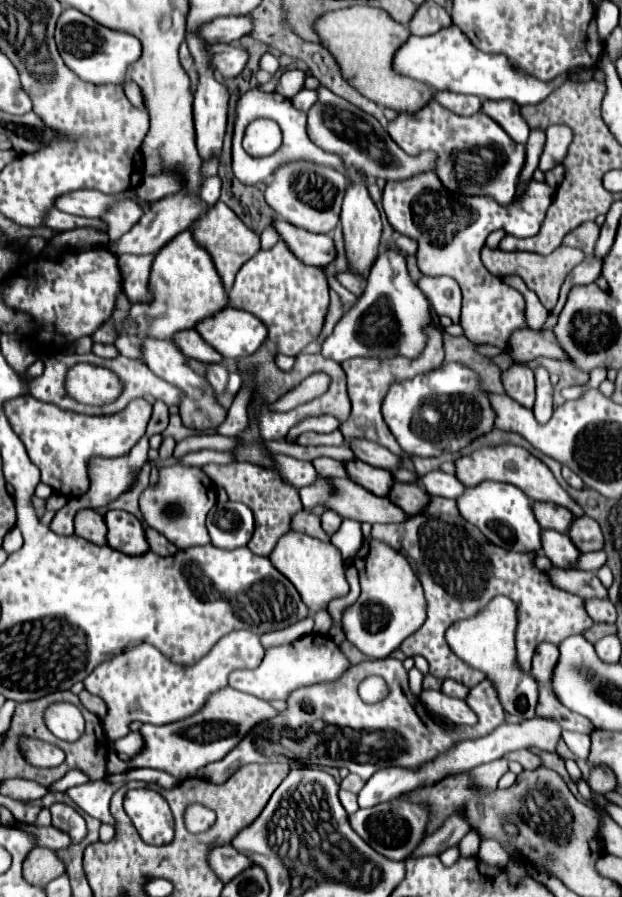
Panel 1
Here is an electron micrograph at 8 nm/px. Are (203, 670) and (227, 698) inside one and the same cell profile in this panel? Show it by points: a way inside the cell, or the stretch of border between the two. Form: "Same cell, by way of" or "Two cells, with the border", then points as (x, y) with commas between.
Two cells, with the border (144, 724), (167, 725), (193, 717), (207, 705), (211, 696), (229, 686)

